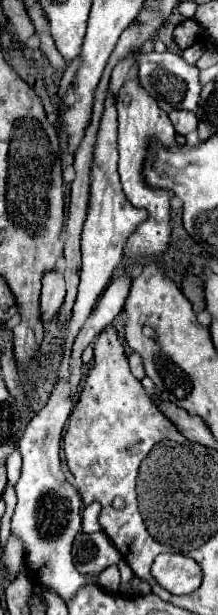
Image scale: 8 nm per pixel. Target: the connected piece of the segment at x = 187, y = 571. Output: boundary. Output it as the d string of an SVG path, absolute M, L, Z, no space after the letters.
M161 554L151 568L155 580L173 594L189 594L201 586L201 566L183 554Z

